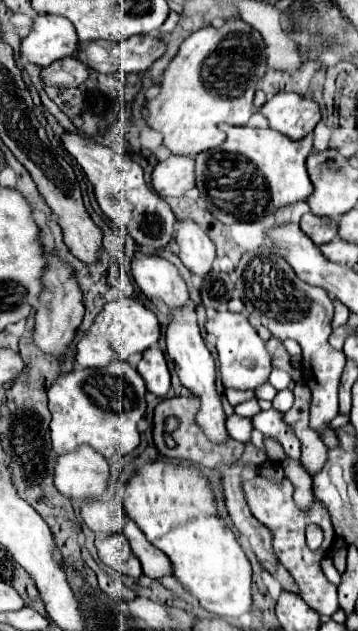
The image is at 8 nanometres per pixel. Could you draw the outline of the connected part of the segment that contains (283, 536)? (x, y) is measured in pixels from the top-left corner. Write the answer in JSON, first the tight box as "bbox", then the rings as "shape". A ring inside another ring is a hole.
{"bbox":[244,475,340,615],"shape":[[[256,475],[252,481],[244,481],[244,493],[246,493],[246,501],[248,501],[248,507],[252,511],[252,515],[272,531],[272,539],[274,539],[274,555],[278,557],[278,561],[288,569],[288,573],[294,577],[296,585],[298,585],[298,591],[300,591],[300,597],[314,609],[318,611],[320,615],[332,615],[340,603],[338,603],[338,593],[336,593],[336,585],[330,583],[326,579],[326,575],[322,573],[320,569],[320,561],[322,557],[328,553],[328,549],[332,547],[334,543],[334,529],[332,529],[332,523],[328,519],[328,511],[316,503],[316,507],[312,511],[308,511],[308,515],[304,515],[302,511],[296,511],[296,505],[292,503],[292,493],[294,493],[294,487],[288,479],[284,481],[268,481],[260,475]],[[314,523],[318,525],[322,531],[324,531],[324,541],[320,545],[320,549],[312,551],[308,549],[306,545],[306,539],[304,539],[304,531],[306,527]]]}

